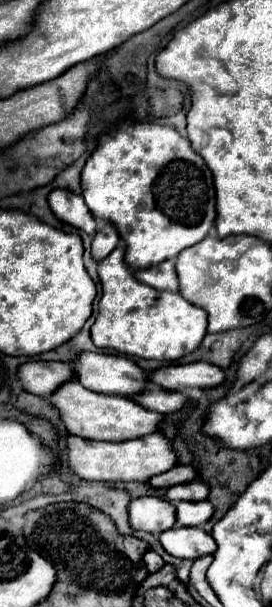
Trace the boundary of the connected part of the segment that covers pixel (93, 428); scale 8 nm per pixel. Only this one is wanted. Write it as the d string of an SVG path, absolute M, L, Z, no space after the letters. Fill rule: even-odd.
M79 381L65 383L57 395L51 395L49 401L59 409L61 419L71 435L79 435L85 439L95 441L127 441L127 439L139 439L143 435L151 435L159 431L163 415L153 413L145 407L141 407L137 401L129 397L115 397L115 395L103 395L85 389Z

